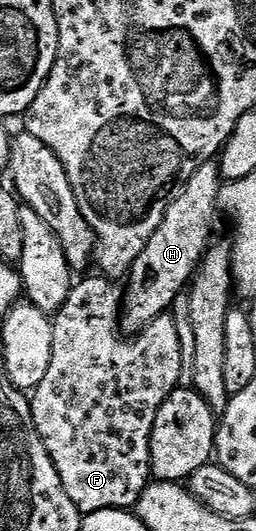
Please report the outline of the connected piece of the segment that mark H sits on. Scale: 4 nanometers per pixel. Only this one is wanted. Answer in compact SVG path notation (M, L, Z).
M220 163L204 164L199 166L199 170L195 170L195 174L191 174L171 206L167 206L167 214L163 214L159 230L151 234L151 242L143 246L143 254L135 258L133 267L127 273L129 285L124 285L123 303L119 309L119 327L122 333L142 332L152 320L166 315L178 303L177 295L180 292L182 295L188 289L202 256L214 239L213 215L218 215L219 212L222 187Z

